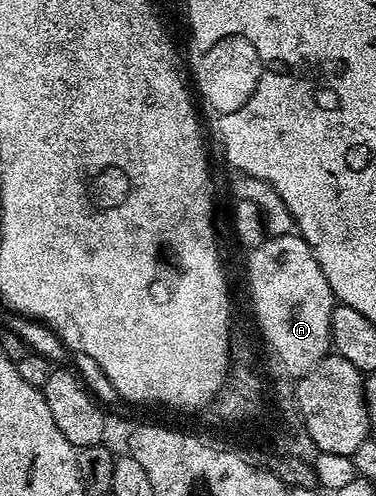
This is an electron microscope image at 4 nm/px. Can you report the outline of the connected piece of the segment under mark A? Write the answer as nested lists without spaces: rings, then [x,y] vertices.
[[[298,233],[273,235],[264,238],[260,247],[250,248],[247,259],[247,287],[251,290],[251,307],[258,334],[275,350],[277,358],[283,362],[282,370],[288,376],[298,377],[309,373],[317,361],[321,361],[331,350],[331,311],[337,306],[337,300],[331,294],[329,281],[317,265],[317,257],[311,247]]]

